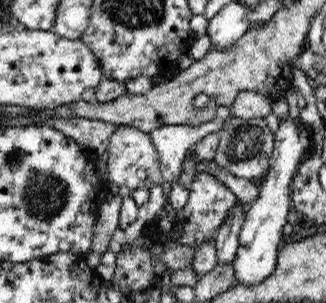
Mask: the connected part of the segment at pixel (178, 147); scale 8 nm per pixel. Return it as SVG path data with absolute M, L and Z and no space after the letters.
M219 105L216 108L216 117L212 121L197 126L167 125L149 133L152 143L155 144L160 154L163 181L168 185L168 190L166 191L168 195L165 201L164 211L170 221L178 218L178 210L172 207L170 193L173 190L173 186L178 183L184 155L204 135L218 131L229 115L229 108L225 105Z

